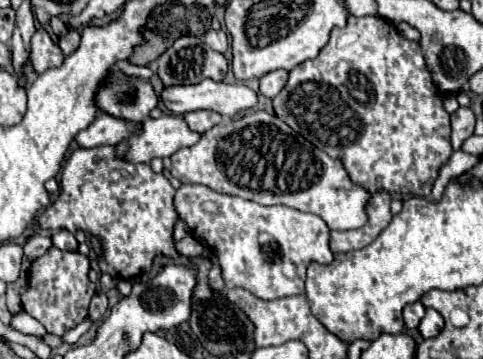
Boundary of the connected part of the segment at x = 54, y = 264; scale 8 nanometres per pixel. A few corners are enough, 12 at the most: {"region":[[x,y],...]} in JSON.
{"region":[[50,247],[22,309],[62,337],[88,317],[90,259]]}

